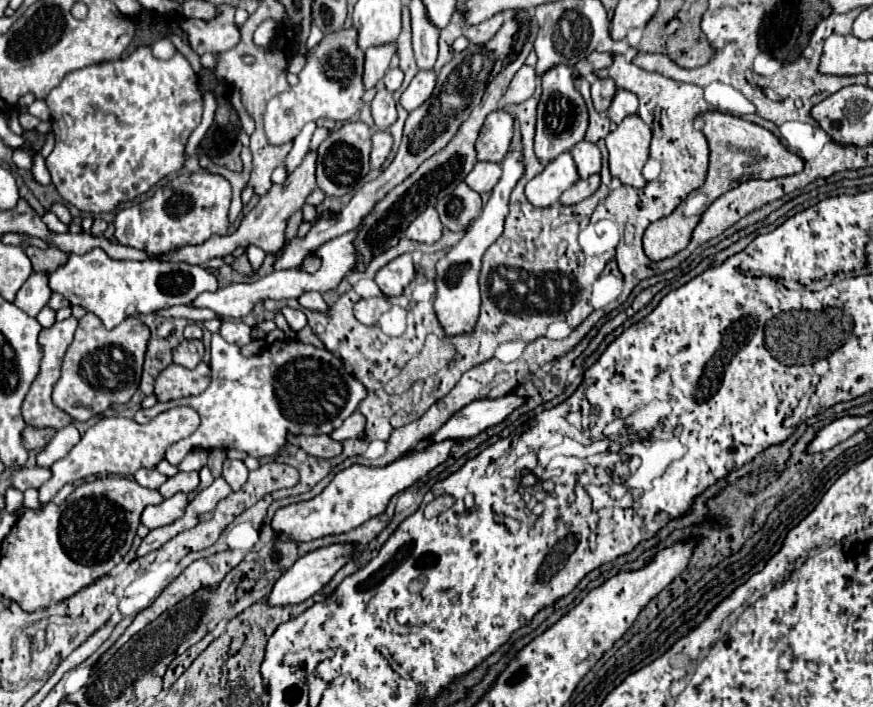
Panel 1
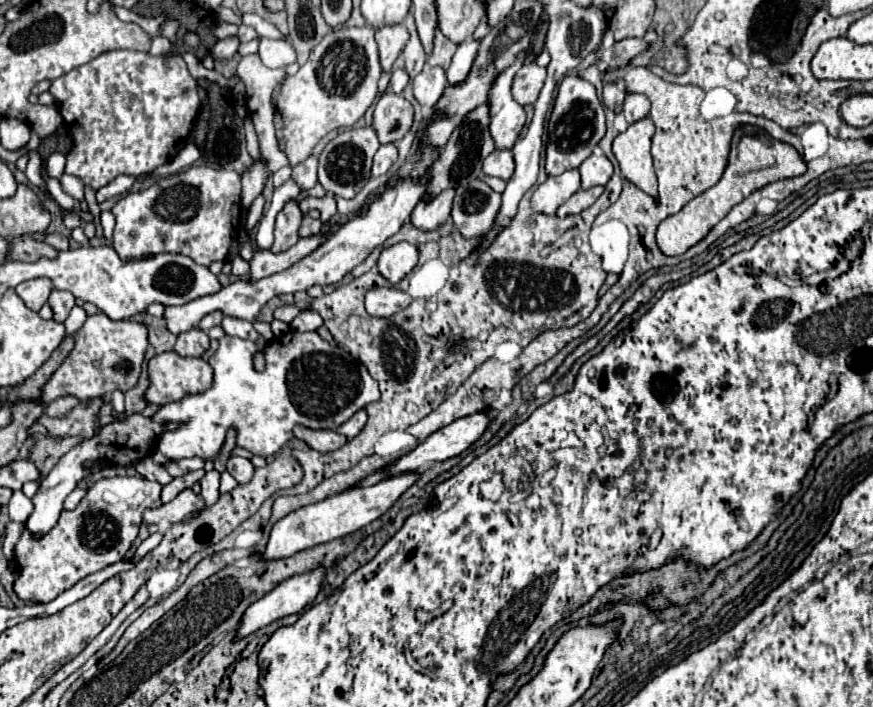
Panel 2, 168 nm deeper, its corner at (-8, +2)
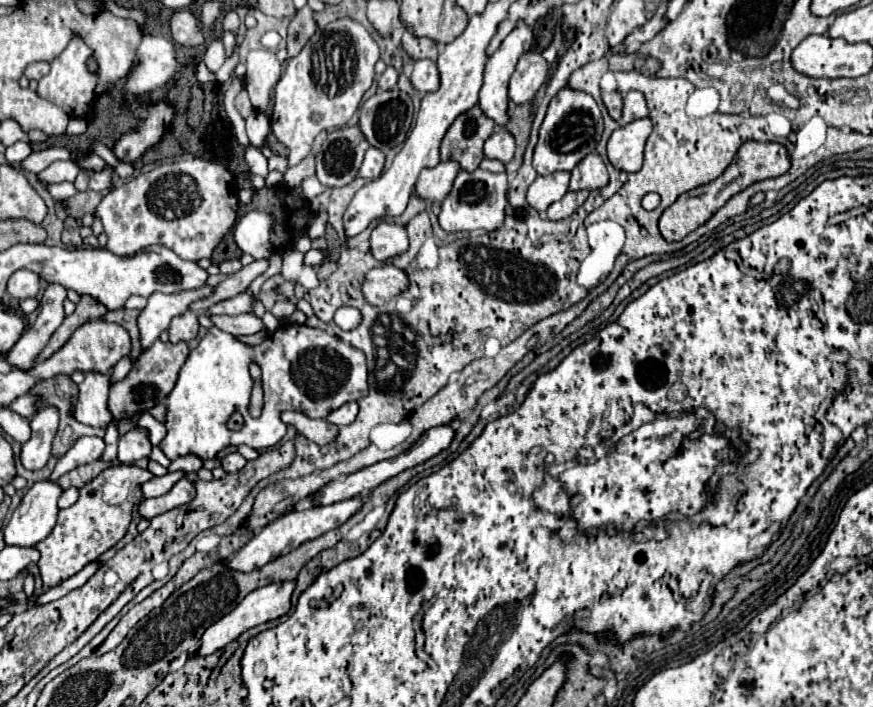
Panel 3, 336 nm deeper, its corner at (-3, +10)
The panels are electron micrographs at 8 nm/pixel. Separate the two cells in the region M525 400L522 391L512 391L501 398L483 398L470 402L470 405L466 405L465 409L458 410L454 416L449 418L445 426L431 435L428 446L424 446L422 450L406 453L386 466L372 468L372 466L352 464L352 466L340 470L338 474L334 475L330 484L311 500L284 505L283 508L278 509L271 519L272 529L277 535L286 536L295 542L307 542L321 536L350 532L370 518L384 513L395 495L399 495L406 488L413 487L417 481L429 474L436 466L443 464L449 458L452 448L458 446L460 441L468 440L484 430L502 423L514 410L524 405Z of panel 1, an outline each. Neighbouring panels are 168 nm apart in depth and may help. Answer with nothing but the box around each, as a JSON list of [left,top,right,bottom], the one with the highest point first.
[[431,391,525,442],[271,439,459,542]]

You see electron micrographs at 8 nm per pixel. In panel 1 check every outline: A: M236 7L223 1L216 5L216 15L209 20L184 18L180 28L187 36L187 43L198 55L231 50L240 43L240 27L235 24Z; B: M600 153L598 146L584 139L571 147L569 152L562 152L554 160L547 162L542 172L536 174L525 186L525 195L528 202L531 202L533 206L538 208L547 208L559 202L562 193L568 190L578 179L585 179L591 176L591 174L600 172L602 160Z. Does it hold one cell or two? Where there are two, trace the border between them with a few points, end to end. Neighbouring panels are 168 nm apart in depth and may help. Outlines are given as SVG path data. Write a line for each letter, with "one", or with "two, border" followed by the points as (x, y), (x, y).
A: one
B: two, border (569, 151), (574, 165), (580, 178)

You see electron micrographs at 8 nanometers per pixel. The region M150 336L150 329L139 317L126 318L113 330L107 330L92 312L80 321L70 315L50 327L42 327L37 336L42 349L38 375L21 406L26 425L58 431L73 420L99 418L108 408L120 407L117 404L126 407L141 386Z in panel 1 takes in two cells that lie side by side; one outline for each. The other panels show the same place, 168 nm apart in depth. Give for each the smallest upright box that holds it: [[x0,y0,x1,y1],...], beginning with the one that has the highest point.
[[53,312,150,422],[21,315,79,431]]

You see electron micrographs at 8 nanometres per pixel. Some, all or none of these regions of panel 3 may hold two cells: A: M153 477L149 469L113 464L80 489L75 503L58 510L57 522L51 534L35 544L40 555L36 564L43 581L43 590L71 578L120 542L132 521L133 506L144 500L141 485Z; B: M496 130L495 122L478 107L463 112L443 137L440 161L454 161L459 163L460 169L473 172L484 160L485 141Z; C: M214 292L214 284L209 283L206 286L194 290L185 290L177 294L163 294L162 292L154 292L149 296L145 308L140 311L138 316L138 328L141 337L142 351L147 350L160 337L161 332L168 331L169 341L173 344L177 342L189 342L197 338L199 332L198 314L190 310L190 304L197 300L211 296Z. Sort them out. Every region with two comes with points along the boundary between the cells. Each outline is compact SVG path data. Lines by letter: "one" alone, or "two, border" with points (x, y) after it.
A: one
B: one
C: two, border (189, 309), (176, 315), (169, 322), (168, 331)

